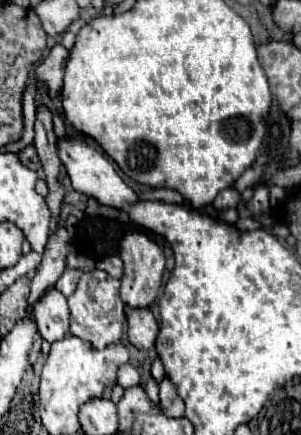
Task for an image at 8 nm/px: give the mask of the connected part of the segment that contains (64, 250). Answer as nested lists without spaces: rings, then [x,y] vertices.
[[[59,228],[55,234],[49,236],[47,248],[43,252],[43,260],[37,266],[37,272],[31,280],[31,296],[29,296],[29,310],[35,300],[41,298],[41,294],[55,286],[55,282],[65,272],[65,258],[71,250],[71,236],[65,228]]]

